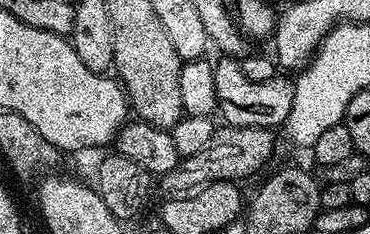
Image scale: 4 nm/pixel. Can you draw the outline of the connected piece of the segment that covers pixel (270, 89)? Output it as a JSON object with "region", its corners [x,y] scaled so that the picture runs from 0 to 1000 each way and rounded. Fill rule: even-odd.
{"region":[[[605,239],[592,252],[597,265],[586,261],[581,269],[584,303],[578,308],[578,376],[584,380],[584,462],[592,500],[605,500],[603,517],[619,538],[719,538],[727,547],[757,547],[765,543],[768,526],[778,517],[784,496],[784,462],[795,462],[795,376],[800,372],[797,346],[778,325],[749,325],[732,333],[730,342],[676,342],[662,316],[654,312],[654,291],[649,286],[646,261],[627,239]]]}

